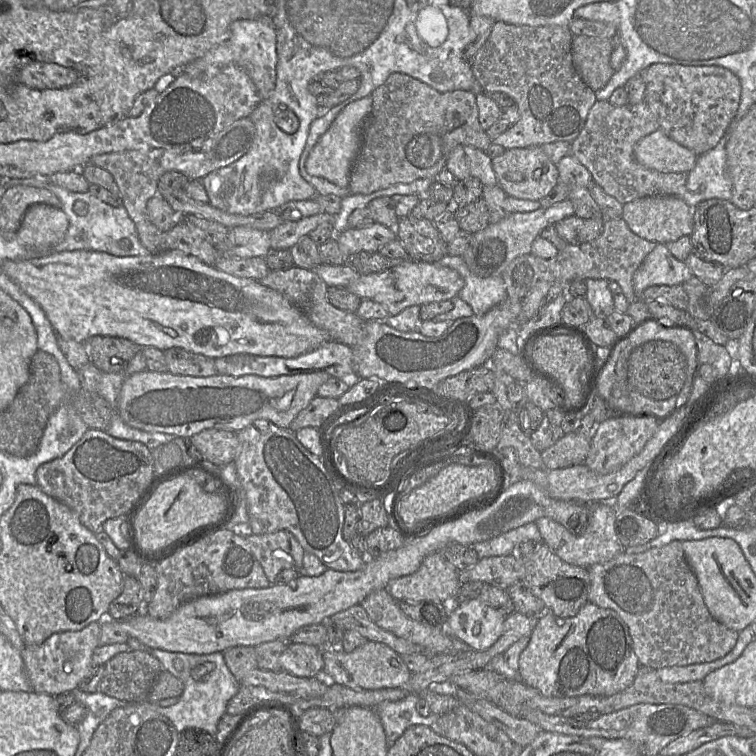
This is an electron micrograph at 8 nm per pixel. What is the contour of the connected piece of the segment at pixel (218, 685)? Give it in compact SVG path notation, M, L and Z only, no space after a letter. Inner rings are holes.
M129 637L127 642L132 651L146 651L157 658L163 670L169 671L175 677L183 682L184 690L176 704L168 707L155 705L155 709L171 720L178 732L185 728L199 728L207 731L211 735L215 735L217 725L220 718L226 713L226 705L228 701L239 691L239 681L230 672L225 663L223 652L214 652L211 654L189 654L182 652L169 652L161 649L150 648L139 640ZM175 659L183 662L183 669L178 670L174 666ZM199 664L204 664L206 673L199 678Z

